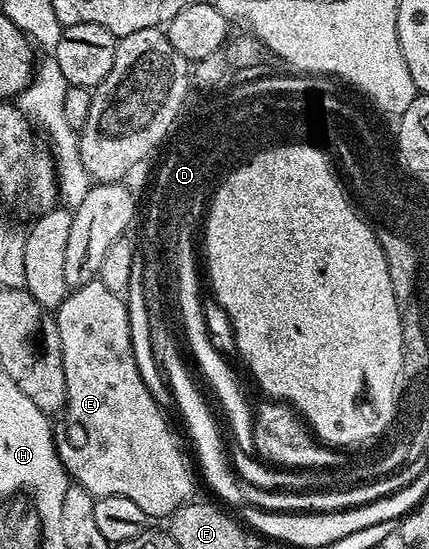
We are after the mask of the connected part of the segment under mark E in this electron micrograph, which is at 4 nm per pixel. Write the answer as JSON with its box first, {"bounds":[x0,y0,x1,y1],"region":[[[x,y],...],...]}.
{"bounds":[55,279,194,519],"region":[[[98,279],[72,290],[69,296],[65,298],[65,302],[56,309],[55,320],[61,340],[61,350],[63,351],[63,375],[67,375],[67,399],[63,410],[65,422],[62,423],[61,429],[59,425],[55,433],[57,458],[63,463],[65,470],[69,472],[70,478],[87,491],[91,491],[94,498],[106,497],[107,495],[123,495],[134,501],[139,507],[143,507],[143,511],[151,519],[157,519],[157,517],[168,518],[180,505],[194,500],[193,473],[189,470],[189,465],[185,462],[185,457],[181,454],[181,449],[177,446],[172,431],[169,430],[169,421],[165,418],[168,416],[157,404],[157,400],[151,395],[151,391],[147,391],[147,387],[139,375],[139,367],[135,363],[135,355],[131,347],[131,327],[129,326],[129,312],[125,306],[125,301],[118,294],[107,291],[107,287],[103,287],[103,283]]]}

